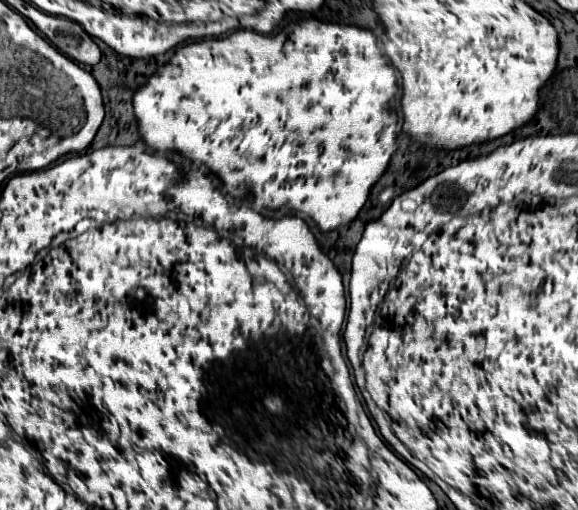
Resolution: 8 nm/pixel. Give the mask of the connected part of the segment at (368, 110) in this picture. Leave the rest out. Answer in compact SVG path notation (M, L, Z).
M304 20L300 24L288 24L276 36L264 36L250 30L238 30L224 38L206 38L206 40L192 42L188 46L178 48L174 58L162 68L158 68L158 72L144 86L138 88L138 92L134 94L134 114L138 118L138 130L142 134L142 140L150 148L154 148L156 154L161 155L160 150L178 150L180 154L188 156L192 166L208 167L208 171L221 180L226 190L252 192L256 202L274 210L292 208L302 214L308 214L310 218L316 220L318 228L326 232L356 218L356 214L368 200L370 188L382 176L392 154L396 152L398 118L394 112L388 112L388 102L394 98L394 94L396 94L394 70L386 66L378 50L376 36L372 32L366 32L356 26L322 24L316 20Z

